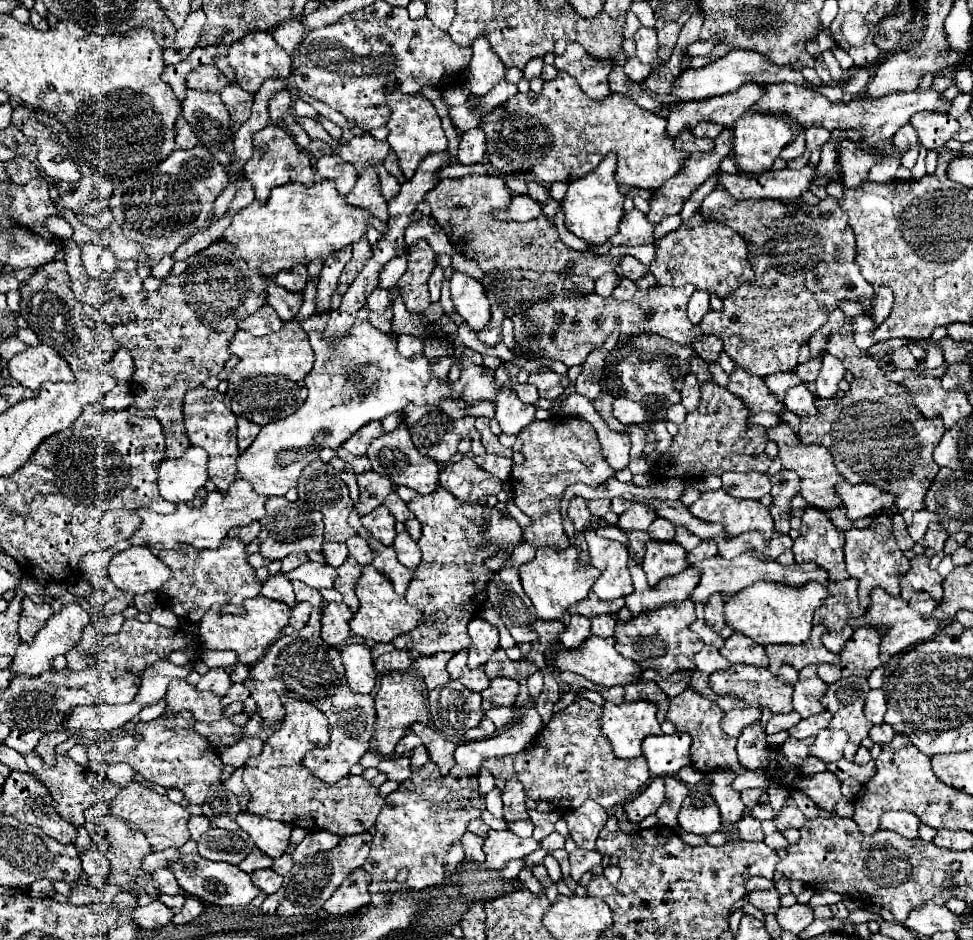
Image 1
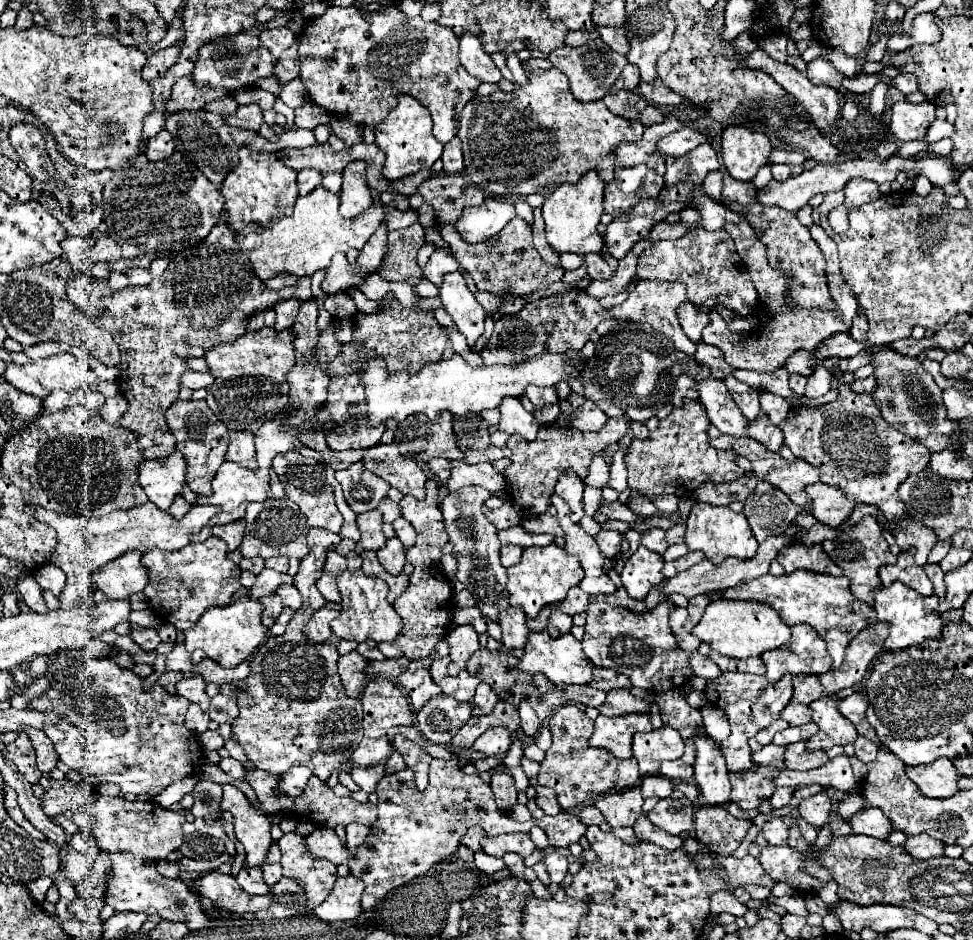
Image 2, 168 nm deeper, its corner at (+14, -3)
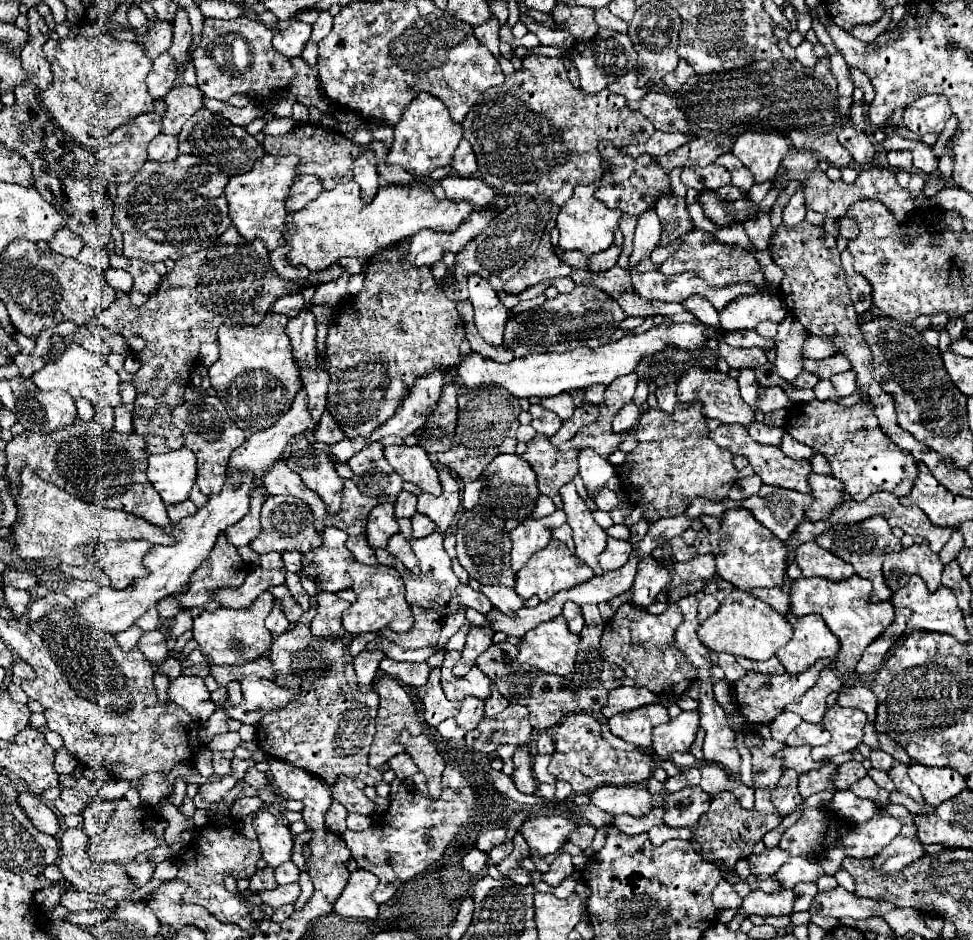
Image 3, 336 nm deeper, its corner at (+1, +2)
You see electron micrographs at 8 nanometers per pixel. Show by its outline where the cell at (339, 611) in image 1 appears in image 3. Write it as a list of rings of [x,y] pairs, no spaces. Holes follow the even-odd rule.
[[[319,591],[317,593],[317,615],[311,621],[311,635],[315,637],[331,637],[331,635],[339,635],[341,631],[341,613],[351,605],[347,601],[343,601],[341,597],[337,597],[335,593],[325,593]]]

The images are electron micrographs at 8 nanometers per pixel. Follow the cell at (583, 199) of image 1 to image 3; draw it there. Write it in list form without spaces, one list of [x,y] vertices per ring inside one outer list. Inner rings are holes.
[[[597,183],[575,187],[573,197],[561,207],[557,221],[555,221],[557,229],[559,229],[559,247],[561,249],[577,249],[577,251],[585,253],[587,257],[591,257],[613,245],[613,235],[619,229],[619,219],[623,213],[609,209],[603,201],[597,201],[593,195],[595,187],[597,187]]]

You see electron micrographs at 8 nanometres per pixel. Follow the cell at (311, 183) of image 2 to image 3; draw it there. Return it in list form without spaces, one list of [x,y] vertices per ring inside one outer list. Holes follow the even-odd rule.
[[[299,175],[291,185],[291,195],[287,199],[287,213],[301,211],[309,201],[321,193],[321,181],[315,175]]]

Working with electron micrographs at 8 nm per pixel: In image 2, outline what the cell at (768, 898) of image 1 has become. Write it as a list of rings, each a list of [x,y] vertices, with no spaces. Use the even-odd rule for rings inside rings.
[[[716,892],[710,900],[710,910],[712,914],[734,914],[734,916],[744,916],[748,912],[748,906],[742,904],[732,892]]]

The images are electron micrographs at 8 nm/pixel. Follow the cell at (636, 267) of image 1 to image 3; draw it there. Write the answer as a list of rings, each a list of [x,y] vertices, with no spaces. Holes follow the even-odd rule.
[[[563,251],[563,255],[561,255],[561,263],[569,265],[569,267],[587,269],[587,257],[585,257],[581,251]]]

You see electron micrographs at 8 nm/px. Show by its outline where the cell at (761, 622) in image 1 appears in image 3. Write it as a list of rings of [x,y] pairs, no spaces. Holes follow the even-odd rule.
[[[731,591],[725,601],[719,605],[717,613],[713,613],[705,623],[699,625],[697,637],[709,651],[715,653],[729,653],[735,657],[747,657],[753,661],[765,661],[775,655],[777,649],[785,647],[791,639],[793,631],[789,621],[779,615],[773,607],[763,603],[761,599],[753,597],[747,591]]]

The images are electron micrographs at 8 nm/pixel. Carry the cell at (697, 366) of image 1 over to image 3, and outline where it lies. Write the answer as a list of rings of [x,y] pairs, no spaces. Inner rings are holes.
[[[753,423],[751,427],[747,427],[747,431],[749,431],[749,435],[757,441],[757,443],[761,443],[761,445],[777,445],[779,447],[779,443],[781,443],[781,437],[783,437],[783,429],[775,429],[775,427],[769,427],[769,425],[765,425],[765,423]]]

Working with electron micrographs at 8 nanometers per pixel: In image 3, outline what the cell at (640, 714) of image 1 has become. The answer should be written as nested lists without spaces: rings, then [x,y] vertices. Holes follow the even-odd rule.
[[[651,703],[647,707],[617,713],[607,723],[609,723],[611,733],[621,737],[623,741],[635,743],[639,747],[649,747],[653,727],[657,727],[661,723],[667,723],[667,721],[669,721],[667,709],[663,705]]]

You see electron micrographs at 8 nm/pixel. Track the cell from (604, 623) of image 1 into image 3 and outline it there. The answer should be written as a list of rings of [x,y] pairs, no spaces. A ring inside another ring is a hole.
[[[583,605],[581,609],[583,609],[583,617],[585,617],[587,625],[599,625],[601,623],[601,615],[599,615],[597,605]]]

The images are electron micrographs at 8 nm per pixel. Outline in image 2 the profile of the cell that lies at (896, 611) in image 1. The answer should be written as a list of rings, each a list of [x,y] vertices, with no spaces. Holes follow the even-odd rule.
[[[894,582],[888,588],[876,590],[876,604],[874,604],[876,620],[890,624],[890,634],[884,640],[884,650],[902,650],[908,646],[918,646],[928,638],[940,638],[942,618],[934,610],[929,610],[937,608],[938,605],[939,598],[935,594],[922,598],[918,592],[910,590],[902,582]]]

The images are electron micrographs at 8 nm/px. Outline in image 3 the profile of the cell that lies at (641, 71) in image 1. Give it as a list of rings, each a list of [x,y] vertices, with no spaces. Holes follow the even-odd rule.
[[[637,69],[629,70],[625,75],[619,78],[619,81],[615,81],[611,87],[607,87],[609,91],[613,91],[613,93],[621,93],[621,95],[625,95],[629,101],[631,99],[641,99],[643,95],[645,95],[645,91],[649,91],[649,89],[639,89],[637,87],[637,79],[639,78],[639,71]]]

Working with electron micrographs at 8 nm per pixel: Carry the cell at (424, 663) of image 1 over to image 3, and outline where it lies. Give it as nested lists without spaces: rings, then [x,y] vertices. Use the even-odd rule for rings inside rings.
[[[435,669],[431,675],[429,675],[429,681],[427,685],[415,689],[415,695],[417,699],[421,701],[421,711],[423,711],[423,719],[427,725],[431,727],[437,727],[441,721],[449,719],[449,717],[455,717],[461,707],[459,701],[449,701],[441,689],[441,683],[439,683],[439,669]]]

